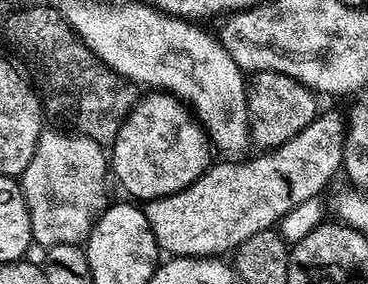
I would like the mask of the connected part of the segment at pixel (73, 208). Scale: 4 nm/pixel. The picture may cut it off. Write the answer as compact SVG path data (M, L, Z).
M43 129L39 136L39 143L36 144L35 155L32 156L31 163L24 169L20 177L22 191L24 192L24 200L28 204L28 216L32 220L32 236L37 245L42 245L42 248L49 248L56 244L72 244L73 246L82 246L86 239L89 238L92 228L96 224L96 220L102 211L108 205L106 199L106 174L108 178L108 154L107 151L98 142L93 142L91 138L85 138L83 134L75 134L73 132L65 132L61 134L58 130Z

